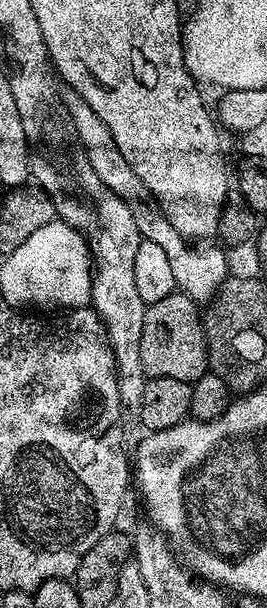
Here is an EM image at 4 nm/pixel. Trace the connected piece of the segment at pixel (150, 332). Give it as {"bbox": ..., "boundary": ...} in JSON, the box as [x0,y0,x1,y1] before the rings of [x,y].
{"bbox":[140,292,210,384],"boundary":[[[181,292],[164,296],[146,307],[144,328],[140,336],[142,373],[147,378],[184,380],[193,384],[208,371],[210,361],[206,351],[206,333],[202,327],[199,303]]]}

